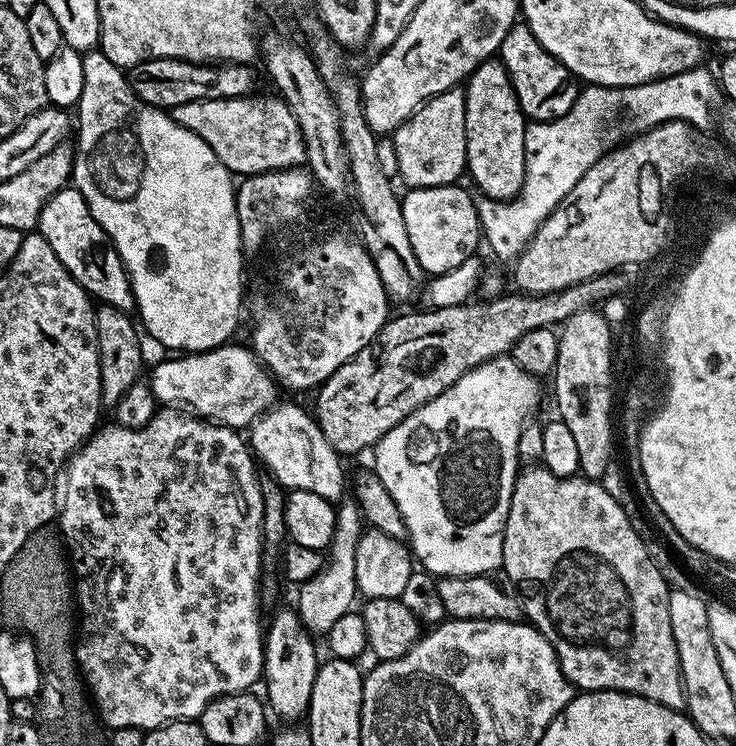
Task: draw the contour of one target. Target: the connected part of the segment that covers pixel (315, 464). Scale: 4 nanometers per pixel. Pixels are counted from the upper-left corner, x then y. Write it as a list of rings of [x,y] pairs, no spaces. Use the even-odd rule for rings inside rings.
[[[277,403],[251,425],[250,448],[255,459],[268,467],[275,483],[284,490],[310,490],[321,498],[340,502],[344,496],[344,464],[341,453],[326,442],[315,415],[296,404]]]

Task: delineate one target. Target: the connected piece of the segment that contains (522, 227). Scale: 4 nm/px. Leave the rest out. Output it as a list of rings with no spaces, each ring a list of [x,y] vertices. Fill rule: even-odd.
[[[707,67],[691,68],[682,74],[667,76],[654,82],[646,82],[629,88],[603,88],[597,84],[581,87],[576,93],[574,106],[562,114],[562,118],[553,120],[538,120],[526,127],[526,174],[520,187],[520,192],[512,200],[481,199],[476,209],[480,215],[480,230],[486,244],[492,247],[492,252],[500,260],[515,262],[522,254],[522,250],[534,238],[538,226],[542,226],[544,219],[555,210],[558,202],[578,186],[578,178],[594,166],[604,155],[608,144],[608,131],[619,122],[620,116],[640,116],[640,128],[647,130],[656,124],[665,124],[671,120],[680,120],[683,124],[691,124],[697,130],[711,125],[714,120],[714,105],[717,103],[718,80],[715,75],[707,72]]]

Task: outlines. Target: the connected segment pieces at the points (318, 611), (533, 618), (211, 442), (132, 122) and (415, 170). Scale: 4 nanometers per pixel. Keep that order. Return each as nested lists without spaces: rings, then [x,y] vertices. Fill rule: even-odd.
[[[344,502],[336,509],[336,529],[334,538],[326,549],[326,563],[314,578],[299,585],[294,607],[305,628],[312,634],[326,634],[338,618],[353,611],[352,603],[358,600],[356,575],[354,574],[354,554],[358,554],[358,538],[364,533],[364,515],[355,502]]]
[[[528,466],[523,469],[516,477],[516,485],[512,491],[512,497],[510,498],[510,510],[506,514],[506,522],[504,523],[504,541],[502,542],[502,558],[504,563],[502,565],[502,572],[505,572],[510,579],[513,580],[515,591],[518,593],[518,599],[520,601],[520,611],[523,619],[527,623],[531,624],[533,628],[539,630],[541,634],[546,638],[546,642],[550,642],[550,646],[556,651],[556,657],[560,663],[560,669],[566,679],[572,683],[573,689],[580,692],[629,692],[635,696],[641,696],[647,700],[653,700],[658,702],[662,706],[667,708],[674,708],[677,710],[684,708],[684,683],[682,682],[682,674],[680,673],[680,663],[678,662],[678,646],[674,646],[674,630],[670,630],[670,602],[668,601],[668,594],[670,591],[670,585],[664,581],[664,576],[660,573],[658,565],[652,561],[652,556],[648,553],[648,548],[644,545],[642,537],[636,533],[636,528],[632,525],[632,520],[628,517],[628,512],[607,492],[606,489],[600,485],[601,481],[596,478],[589,478],[583,474],[575,474],[568,477],[556,477],[550,469],[543,466]]]
[[[172,406],[161,407],[150,422],[141,428],[123,428],[122,425],[115,422],[105,423],[97,427],[96,431],[72,453],[63,473],[64,492],[62,488],[62,499],[58,504],[58,531],[63,539],[64,547],[67,551],[74,577],[74,591],[76,593],[76,607],[78,609],[78,635],[74,641],[76,645],[76,662],[80,666],[80,674],[84,677],[87,691],[94,701],[94,707],[98,713],[99,719],[103,721],[109,729],[121,728],[122,726],[134,726],[151,730],[160,728],[164,724],[169,724],[175,720],[195,720],[199,721],[201,714],[206,710],[206,706],[212,700],[217,700],[219,696],[229,696],[235,692],[246,692],[253,687],[255,680],[261,679],[264,670],[264,636],[262,635],[262,620],[260,624],[260,600],[262,601],[262,579],[260,580],[260,551],[265,551],[264,543],[264,491],[262,483],[256,477],[257,461],[250,451],[239,431],[235,428],[227,428],[225,424],[217,424],[210,420],[205,420],[195,414],[189,414],[187,411],[177,410]]]
[[[93,50],[83,53],[83,57],[84,80],[82,81],[82,98],[78,105],[80,133],[76,136],[70,180],[82,194],[98,226],[102,226],[102,230],[108,235],[108,241],[116,247],[116,253],[119,254],[124,268],[128,271],[128,281],[136,299],[136,312],[143,331],[147,335],[149,332],[158,343],[165,344],[168,348],[176,348],[172,350],[180,354],[208,352],[211,348],[218,348],[221,344],[229,343],[233,339],[232,331],[235,330],[236,323],[240,320],[240,299],[244,296],[244,263],[246,264],[244,248],[240,244],[233,173],[228,171],[227,166],[218,158],[218,154],[214,154],[214,150],[210,150],[210,146],[206,146],[206,142],[198,138],[198,134],[190,134],[186,126],[178,126],[178,122],[174,122],[172,115],[165,109],[155,108],[138,99],[128,85],[127,75],[121,68],[114,66],[114,62],[110,62],[110,58],[106,58],[104,52]],[[156,255],[164,256],[160,264],[152,261]]]
[[[459,87],[449,92],[431,96],[417,108],[416,113],[406,122],[397,126],[391,133],[390,139],[394,142],[394,151],[398,154],[399,179],[408,183],[409,189],[429,188],[430,186],[446,186],[457,183],[465,175],[468,159],[466,158],[466,102],[464,93]]]

